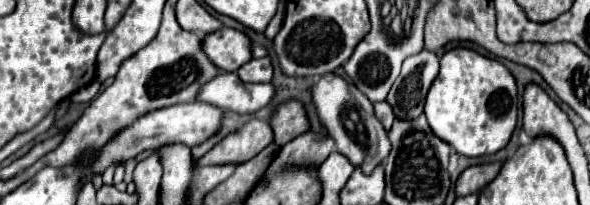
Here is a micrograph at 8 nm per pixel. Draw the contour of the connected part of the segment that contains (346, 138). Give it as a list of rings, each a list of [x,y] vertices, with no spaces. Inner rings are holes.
[[[339,76],[331,80],[321,78],[313,86],[313,102],[317,106],[321,122],[327,128],[327,134],[335,140],[337,152],[343,154],[355,168],[361,168],[365,174],[369,174],[377,164],[381,164],[389,156],[391,142],[387,138],[387,132],[375,118],[373,104],[353,84],[347,84]]]

